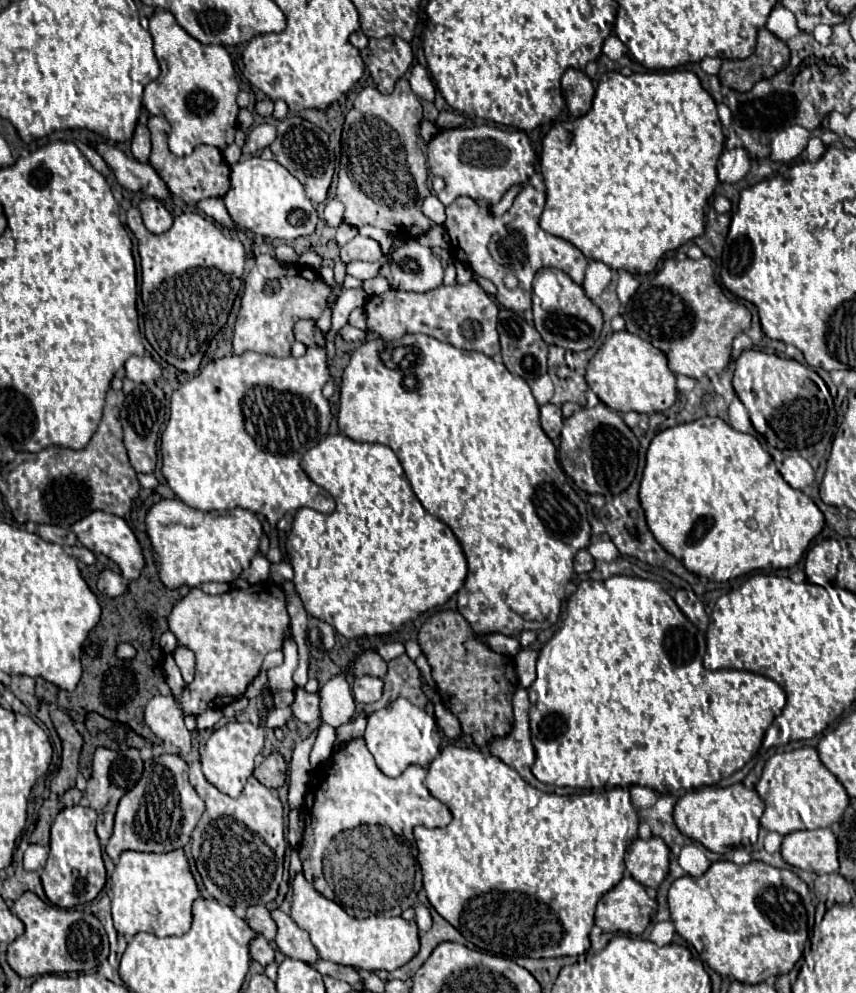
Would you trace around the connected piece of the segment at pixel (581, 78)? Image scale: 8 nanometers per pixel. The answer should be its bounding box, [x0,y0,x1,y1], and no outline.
[562,69,594,117]

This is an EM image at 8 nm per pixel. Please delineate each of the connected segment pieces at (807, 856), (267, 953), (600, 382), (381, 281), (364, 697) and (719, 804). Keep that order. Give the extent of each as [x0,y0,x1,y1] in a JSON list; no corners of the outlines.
[[782,829,838,873],[250,935,274,967],[586,331,676,413],[363,276,390,296],[352,677,382,703],[674,783,764,853]]

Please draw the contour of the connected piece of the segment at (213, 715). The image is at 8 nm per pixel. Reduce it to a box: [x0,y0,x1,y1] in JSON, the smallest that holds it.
[196,709,222,729]

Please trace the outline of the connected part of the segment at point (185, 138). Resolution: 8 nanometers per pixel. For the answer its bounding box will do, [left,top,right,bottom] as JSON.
[144,11,238,157]

